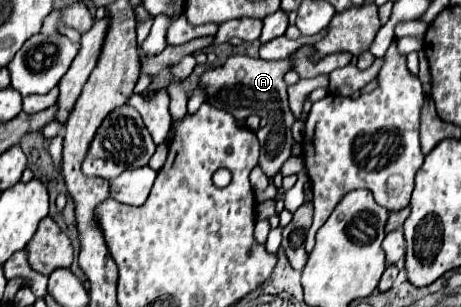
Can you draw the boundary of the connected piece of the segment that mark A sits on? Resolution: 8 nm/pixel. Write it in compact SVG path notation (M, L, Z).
M232 55L228 61L216 69L208 69L202 73L198 87L206 91L206 99L214 103L214 107L224 109L236 117L236 103L250 103L250 113L268 113L268 123L256 135L260 139L260 169L274 177L284 161L290 157L292 147L292 123L294 115L290 115L290 107L286 103L286 83L284 75L292 69L290 59L282 61L264 61L252 59L246 55Z

